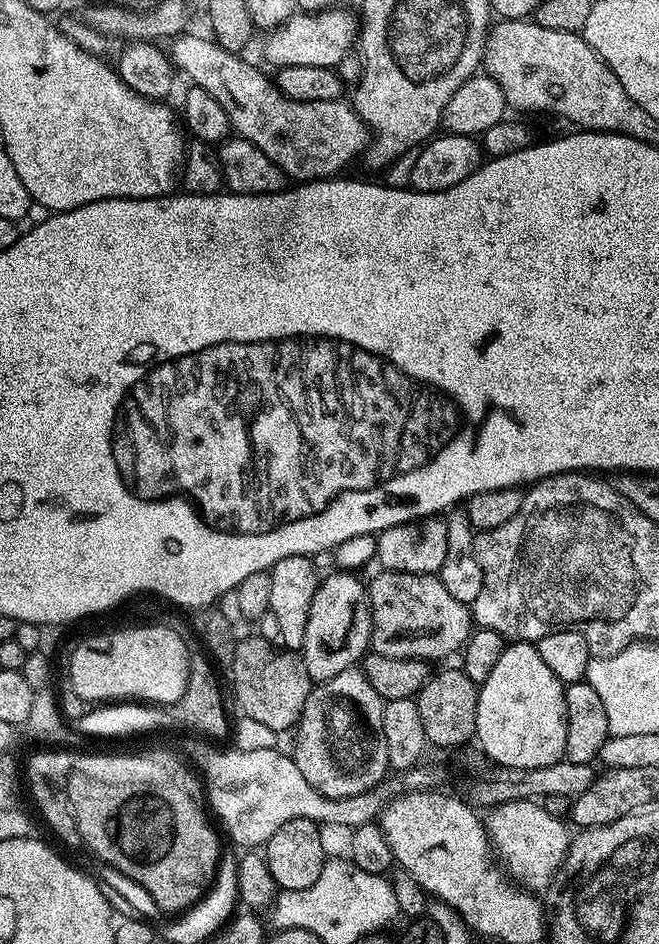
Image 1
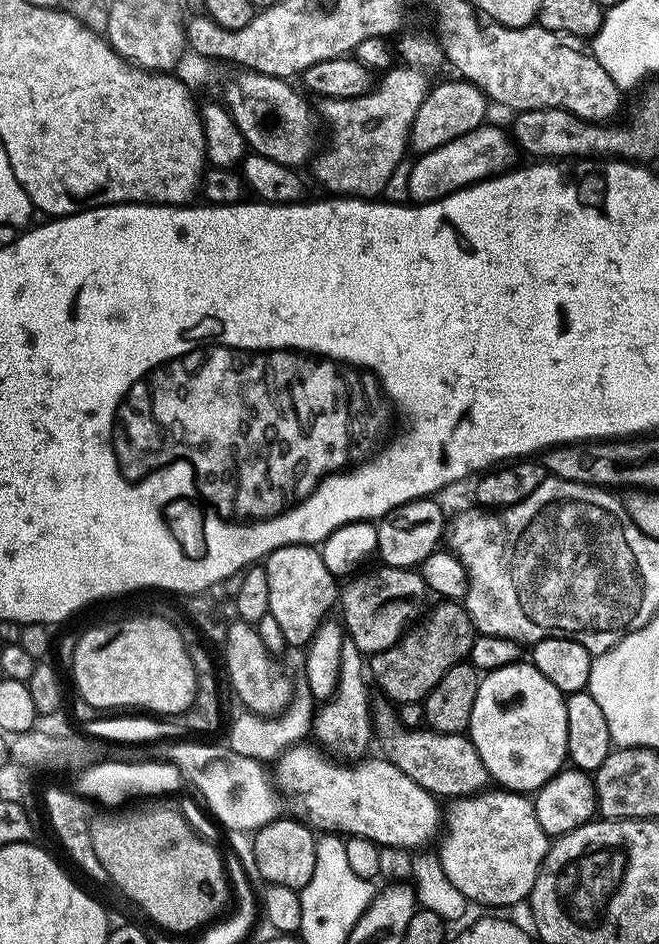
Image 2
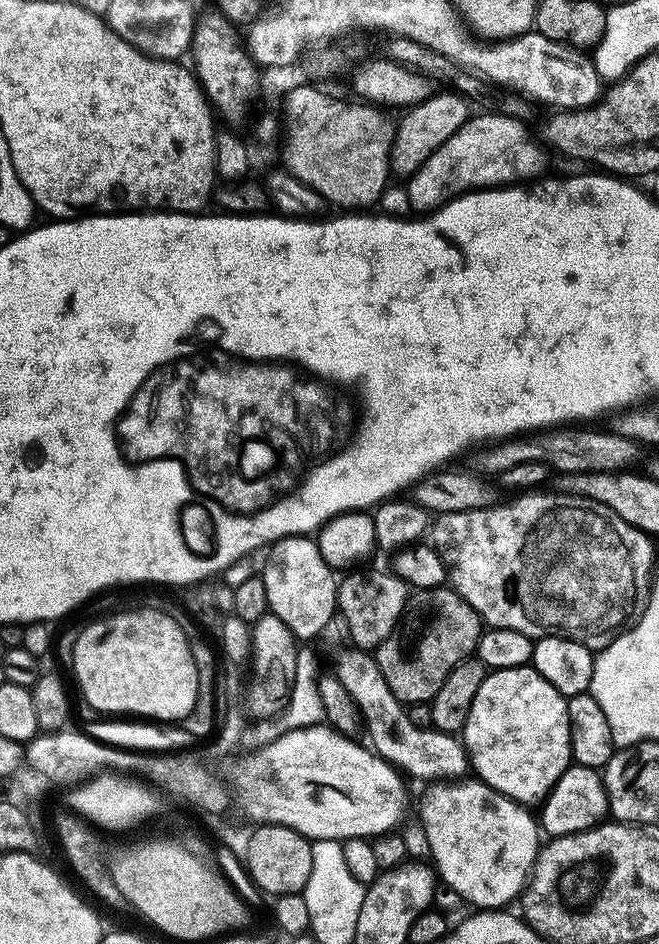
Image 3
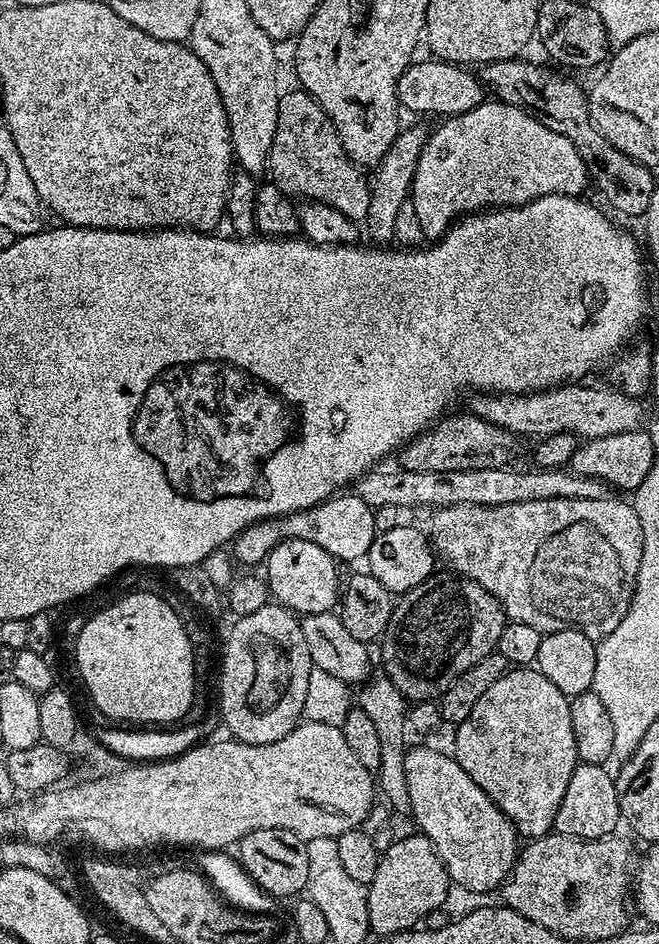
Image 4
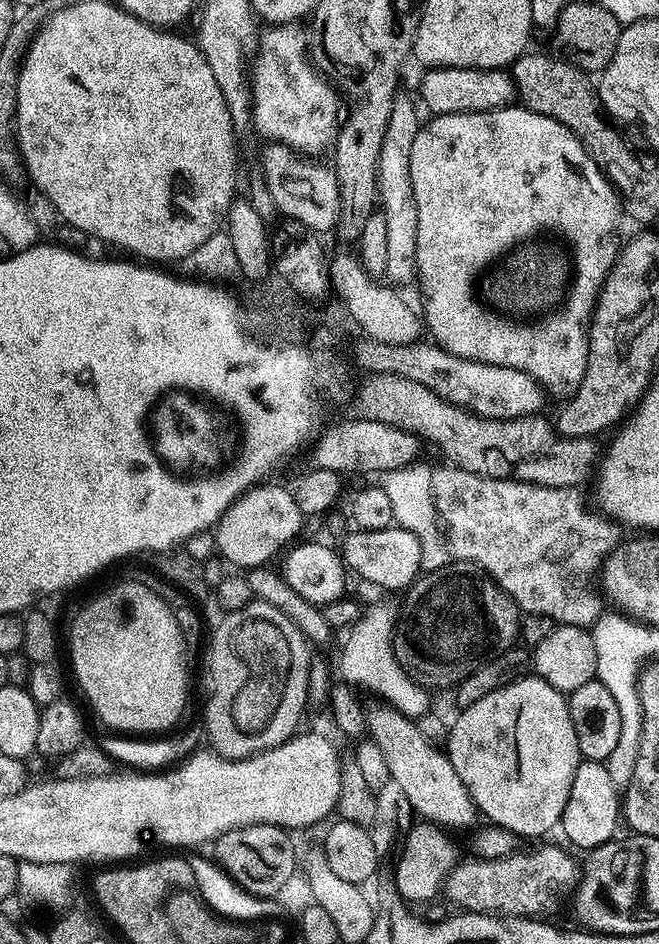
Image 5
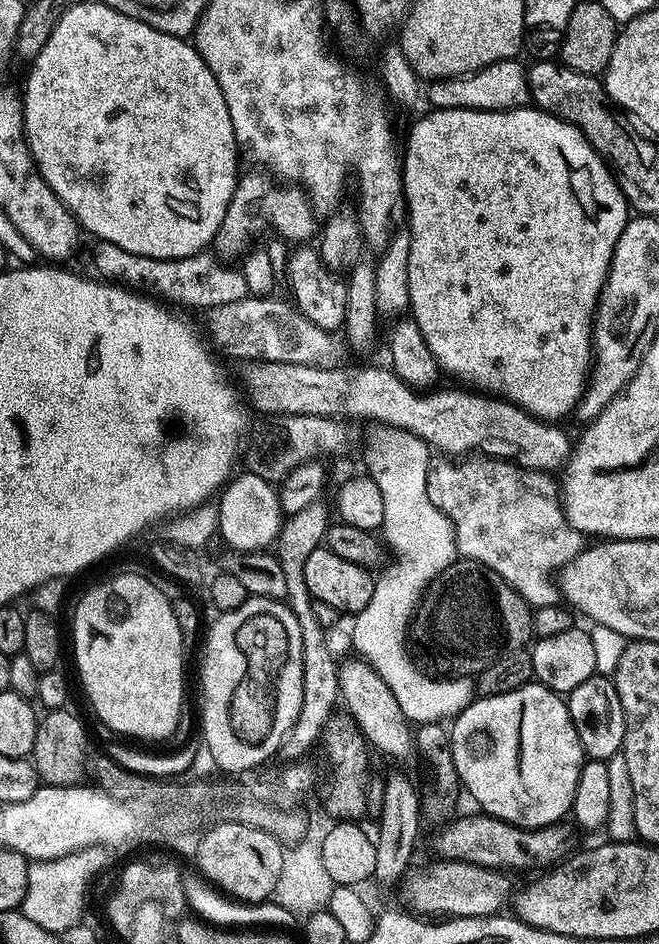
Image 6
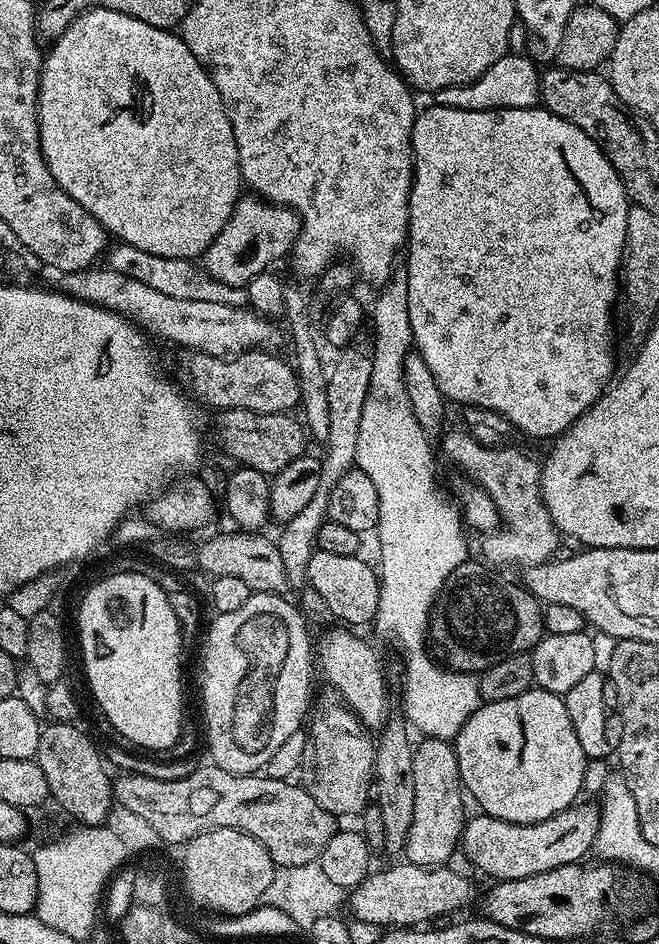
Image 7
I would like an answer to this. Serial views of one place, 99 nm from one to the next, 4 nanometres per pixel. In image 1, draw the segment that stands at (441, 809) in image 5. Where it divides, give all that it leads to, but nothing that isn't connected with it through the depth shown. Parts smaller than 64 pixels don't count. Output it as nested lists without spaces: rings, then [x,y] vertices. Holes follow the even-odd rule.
[[[536,800],[499,804],[487,816],[487,842],[491,851],[500,855],[505,870],[517,880],[515,883],[533,894],[539,893],[539,888],[540,891],[547,889],[553,874],[558,871],[568,852],[569,825],[564,825],[565,821],[561,817],[552,815],[543,803]]]

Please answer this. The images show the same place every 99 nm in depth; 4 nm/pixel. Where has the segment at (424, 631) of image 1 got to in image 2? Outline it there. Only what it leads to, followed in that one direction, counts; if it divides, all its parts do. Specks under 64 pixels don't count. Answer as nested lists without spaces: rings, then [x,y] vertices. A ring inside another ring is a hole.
[[[379,567],[373,572],[361,571],[353,575],[338,596],[339,611],[344,611],[342,623],[347,639],[365,654],[381,652],[399,644],[405,633],[425,615],[424,599],[430,596],[430,589],[419,571]]]

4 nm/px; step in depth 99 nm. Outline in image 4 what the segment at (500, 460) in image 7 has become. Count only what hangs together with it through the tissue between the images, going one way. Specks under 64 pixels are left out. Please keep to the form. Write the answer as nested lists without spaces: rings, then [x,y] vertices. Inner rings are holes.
[[[627,499],[539,500],[514,502],[508,506],[446,506],[431,513],[430,543],[435,555],[445,560],[457,576],[478,582],[504,607],[504,615],[514,622],[526,622],[534,630],[557,632],[576,628],[597,642],[604,640],[626,618],[636,592],[638,566],[642,562],[642,526]],[[588,536],[592,564],[560,564],[560,552],[576,552],[580,540]]]

